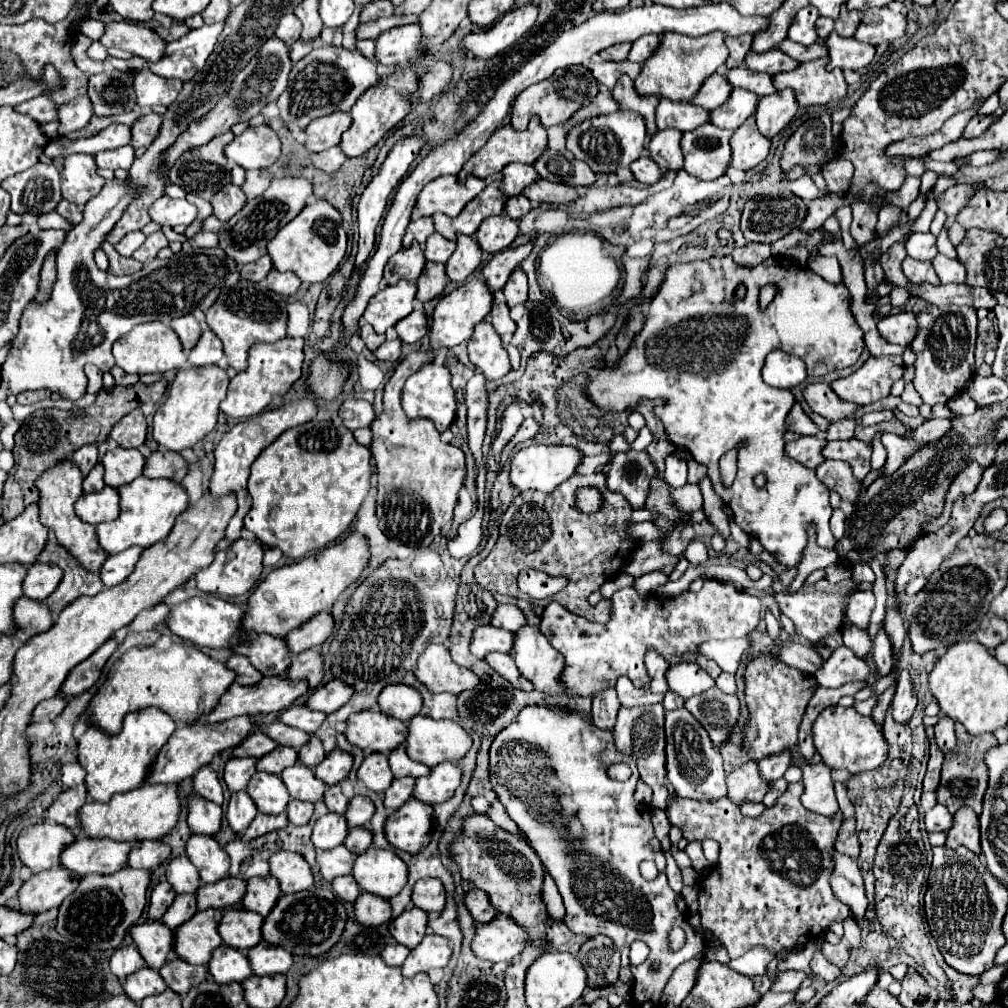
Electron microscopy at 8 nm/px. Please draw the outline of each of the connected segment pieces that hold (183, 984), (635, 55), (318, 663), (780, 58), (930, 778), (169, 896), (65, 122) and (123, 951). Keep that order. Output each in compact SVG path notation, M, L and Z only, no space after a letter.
M179 957L169 959L161 969L159 969L163 981L167 987L179 995L187 993L191 987L199 985L201 981L207 979L207 967L205 965L189 965L181 961Z
M645 35L645 37L639 37L637 41L631 43L631 51L629 51L629 61L633 63L645 63L651 53L655 51L655 47L659 45L659 37L657 35Z
M303 651L299 655L295 655L291 659L291 665L289 669L285 671L285 677L289 677L291 681L295 679L305 679L309 683L309 689L317 689L317 685L321 683L323 679L323 659L321 659L321 653L319 651Z
M769 49L769 53L749 53L749 57L745 59L745 65L753 71L777 75L781 71L795 69L799 63L779 49Z
M931 745L931 755L927 761L927 773L923 779L924 791L936 791L940 783L941 763L943 763L943 753L937 745Z
M161 881L153 887L151 891L151 897L149 897L149 909L147 909L147 915L149 919L161 919L163 913L169 909L169 905L173 903L175 899L175 893L173 893L173 887L167 883L167 881Z
M77 97L75 101L59 107L57 111L59 111L59 119L57 119L59 121L59 131L57 131L59 137L65 137L71 131L83 129L93 115L89 97Z
M125 945L115 949L115 953L111 955L111 969L119 979L125 979L127 975L135 973L137 969L145 967L143 957L139 955L135 945Z

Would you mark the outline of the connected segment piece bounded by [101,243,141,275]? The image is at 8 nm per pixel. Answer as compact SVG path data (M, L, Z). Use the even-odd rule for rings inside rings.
M103 243L101 249L105 251L107 259L109 259L109 273L113 275L129 275L129 273L135 273L141 269L141 263L135 261L133 257L123 257L115 251L115 247L111 243Z

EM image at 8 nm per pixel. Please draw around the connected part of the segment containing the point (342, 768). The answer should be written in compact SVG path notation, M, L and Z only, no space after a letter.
M333 749L327 753L327 757L315 767L315 777L325 781L327 785L337 785L341 779L345 779L351 771L353 757L347 751Z

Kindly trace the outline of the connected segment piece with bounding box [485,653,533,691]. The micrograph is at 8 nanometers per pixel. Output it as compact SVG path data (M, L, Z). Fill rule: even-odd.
M489 653L489 657L485 657L487 665L491 665L501 677L505 677L513 687L521 689L521 691L531 691L533 683L527 681L525 677L521 677L519 669L515 667L515 661L511 655L507 653Z

